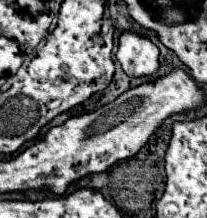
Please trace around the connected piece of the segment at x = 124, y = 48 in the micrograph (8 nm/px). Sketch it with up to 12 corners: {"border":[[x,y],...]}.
{"border":[[135,32],[119,38],[117,60],[133,78],[159,70],[159,48]]}

